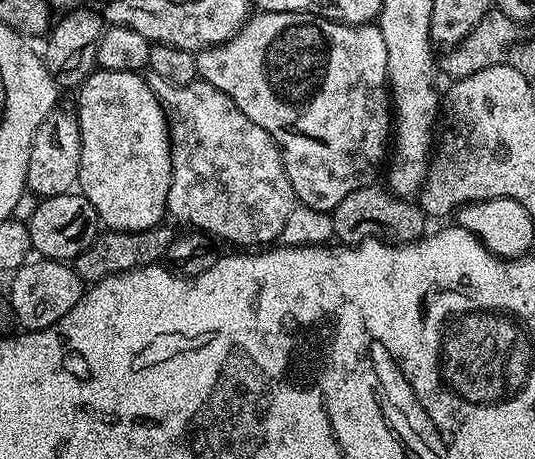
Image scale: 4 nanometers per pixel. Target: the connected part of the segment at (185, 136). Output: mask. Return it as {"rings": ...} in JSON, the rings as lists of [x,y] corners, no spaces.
{"rings":[[[147,71],[145,77],[147,86],[165,108],[170,125],[172,178],[166,203],[167,213],[211,238],[239,244],[237,247],[242,250],[273,245],[281,237],[284,222],[288,222],[288,214],[292,214],[296,206],[296,197],[282,165],[282,152],[268,130],[256,126],[256,122],[252,122],[252,118],[248,118],[248,114],[244,114],[244,110],[240,110],[232,98],[228,98],[228,94],[216,90],[216,86],[204,79],[193,80],[191,84],[173,84],[152,71]]]}

